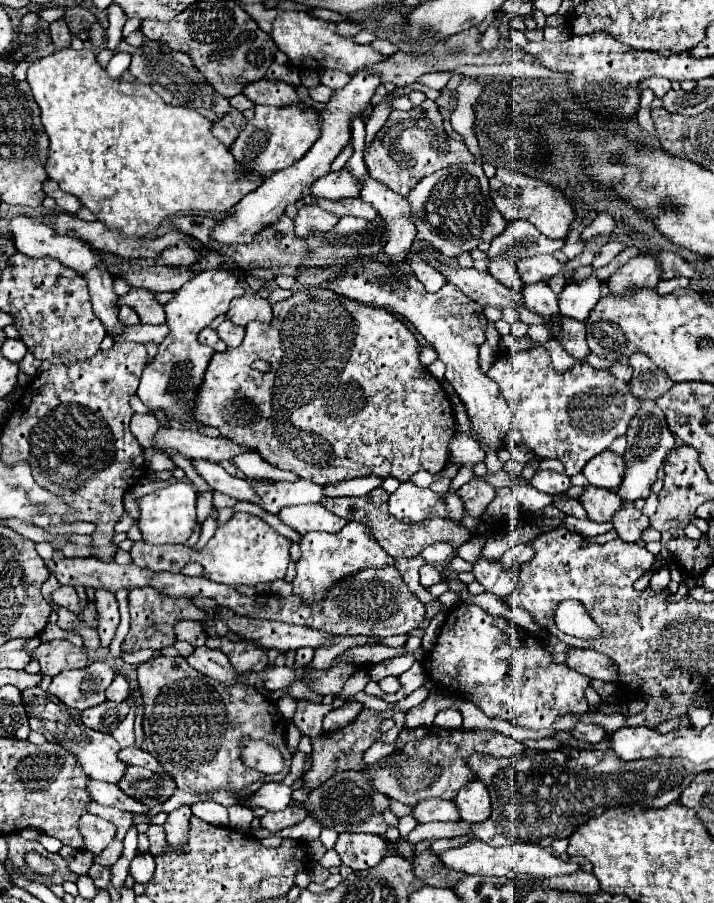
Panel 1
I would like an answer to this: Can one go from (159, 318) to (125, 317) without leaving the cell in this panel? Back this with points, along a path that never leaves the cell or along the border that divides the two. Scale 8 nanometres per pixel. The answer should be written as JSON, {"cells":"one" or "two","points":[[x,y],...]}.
{"cells":"two","points":[[119,308],[122,306],[130,306],[130,308],[133,308],[135,310],[135,313],[140,317],[141,323]]}

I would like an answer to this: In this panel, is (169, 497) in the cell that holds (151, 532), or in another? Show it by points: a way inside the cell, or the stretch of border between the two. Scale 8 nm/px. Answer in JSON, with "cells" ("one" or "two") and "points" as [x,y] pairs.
{"cells":"one","points":[[155,529]]}

